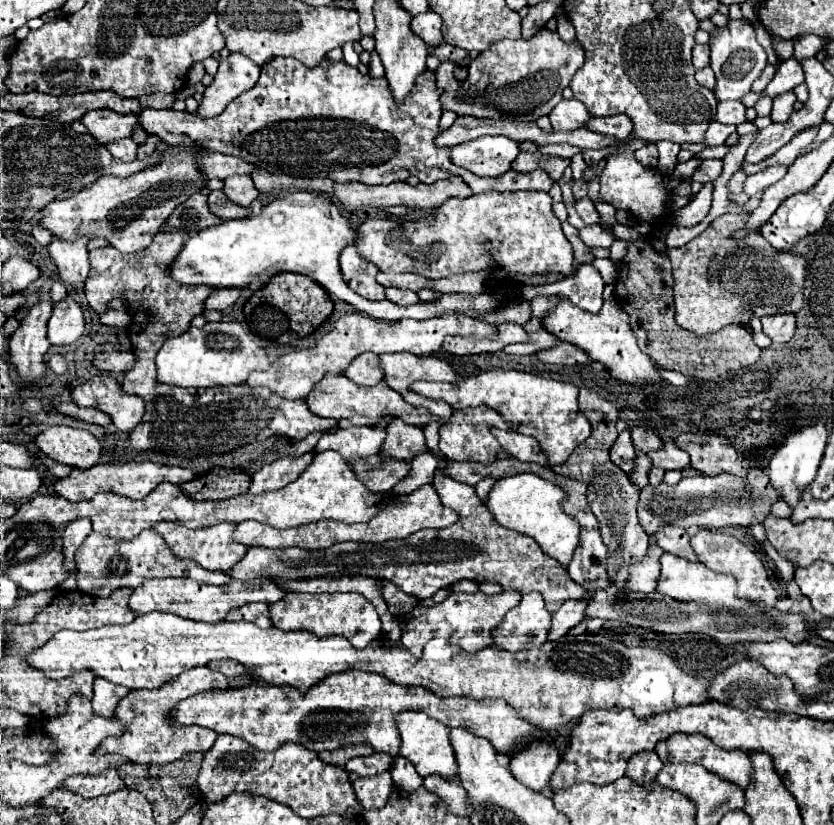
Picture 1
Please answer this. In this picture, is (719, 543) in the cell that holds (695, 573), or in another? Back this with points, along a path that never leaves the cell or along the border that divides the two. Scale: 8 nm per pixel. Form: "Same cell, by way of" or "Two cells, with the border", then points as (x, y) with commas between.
Two cells, with the border (699, 561), (702, 561), (702, 564), (705, 564), (710, 570), (732, 575), (735, 578), (735, 583), (737, 583), (736, 594), (740, 598), (745, 599)

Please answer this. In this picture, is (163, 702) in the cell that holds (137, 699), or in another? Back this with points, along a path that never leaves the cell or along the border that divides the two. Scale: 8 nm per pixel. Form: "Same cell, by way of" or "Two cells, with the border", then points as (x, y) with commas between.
Same cell, by way of (139, 704)

